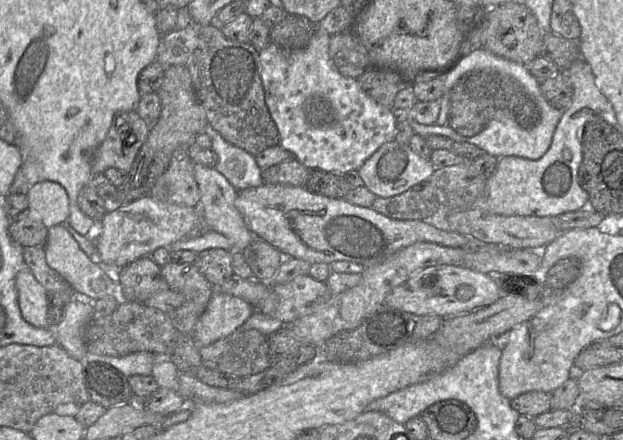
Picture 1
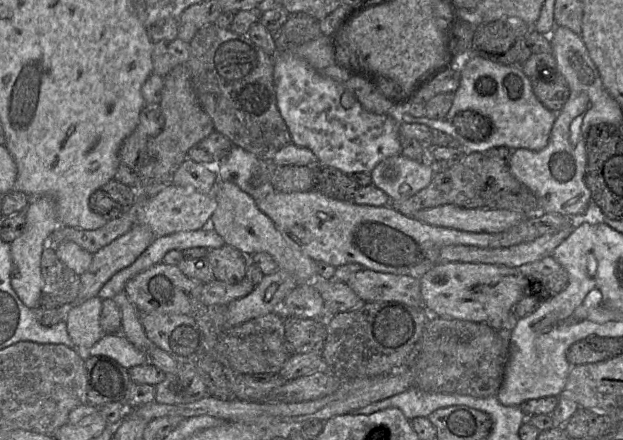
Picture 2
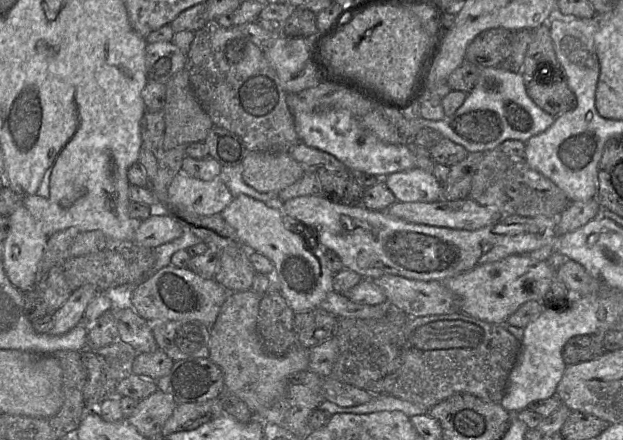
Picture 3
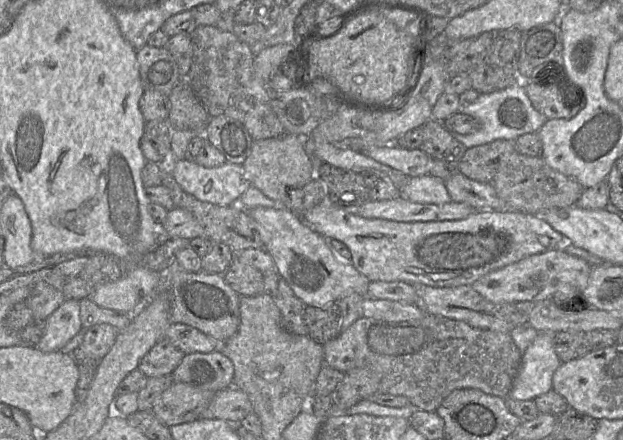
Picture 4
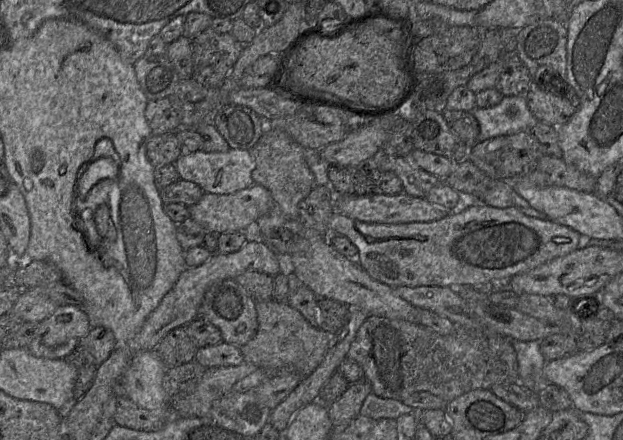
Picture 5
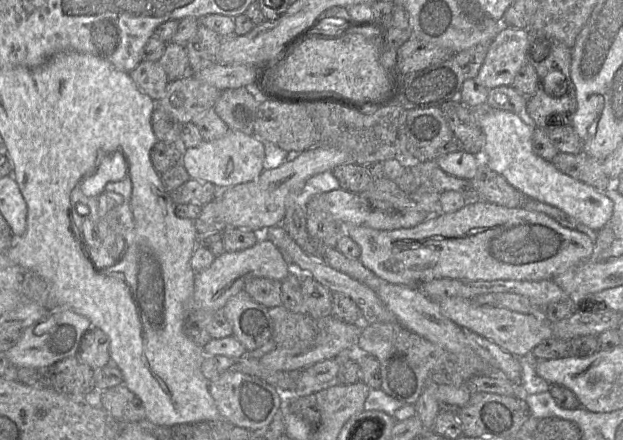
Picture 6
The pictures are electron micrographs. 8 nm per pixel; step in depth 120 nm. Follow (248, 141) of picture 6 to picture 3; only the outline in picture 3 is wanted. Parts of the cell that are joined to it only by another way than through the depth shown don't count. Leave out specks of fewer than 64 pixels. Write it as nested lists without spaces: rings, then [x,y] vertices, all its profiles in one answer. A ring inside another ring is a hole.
[[[181,170],[168,186],[167,195],[170,206],[185,208],[202,216],[220,213],[234,197],[220,175],[204,181]]]

